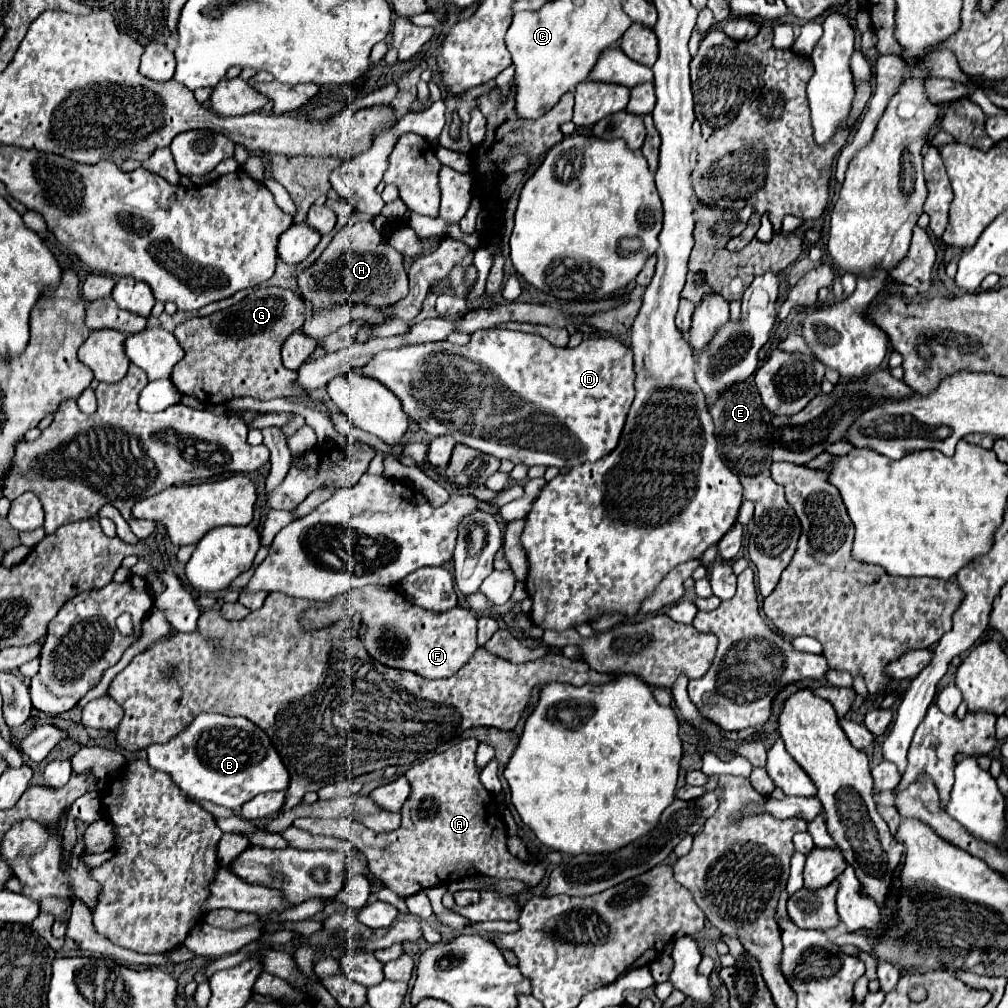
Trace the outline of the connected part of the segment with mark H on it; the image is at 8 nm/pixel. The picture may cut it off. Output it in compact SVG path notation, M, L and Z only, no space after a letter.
M373 221L349 223L333 237L321 257L299 275L301 297L311 303L313 311L343 301L349 305L365 301L375 307L385 307L407 295L409 279L403 257L395 249L383 247L379 237Z

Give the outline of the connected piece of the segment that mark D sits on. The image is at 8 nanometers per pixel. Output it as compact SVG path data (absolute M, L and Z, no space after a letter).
M483 329L475 331L463 347L439 341L381 351L361 371L387 385L401 399L403 411L429 435L451 435L461 445L527 467L545 465L563 469L597 461L611 453L635 397L633 351L617 337L583 339L575 349L561 349L547 343L541 335Z

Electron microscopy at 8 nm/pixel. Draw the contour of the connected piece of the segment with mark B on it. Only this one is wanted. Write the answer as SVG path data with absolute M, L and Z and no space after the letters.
M201 713L169 743L149 745L147 761L153 769L169 773L187 797L207 799L229 809L239 809L259 793L285 791L289 783L289 773L267 733L245 717Z

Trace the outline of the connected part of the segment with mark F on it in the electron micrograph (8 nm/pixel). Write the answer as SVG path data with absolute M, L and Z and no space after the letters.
M373 585L337 597L337 601L329 605L329 609L324 607L306 610L303 613L303 623L307 629L315 629L327 625L329 621L337 621L347 615L351 617L357 611L363 619L361 639L365 641L365 647L371 653L371 657L389 667L415 671L427 679L451 677L465 663L469 663L469 659L479 649L475 631L477 617L469 609L455 607L445 613L433 613L423 607L415 607L397 591Z

